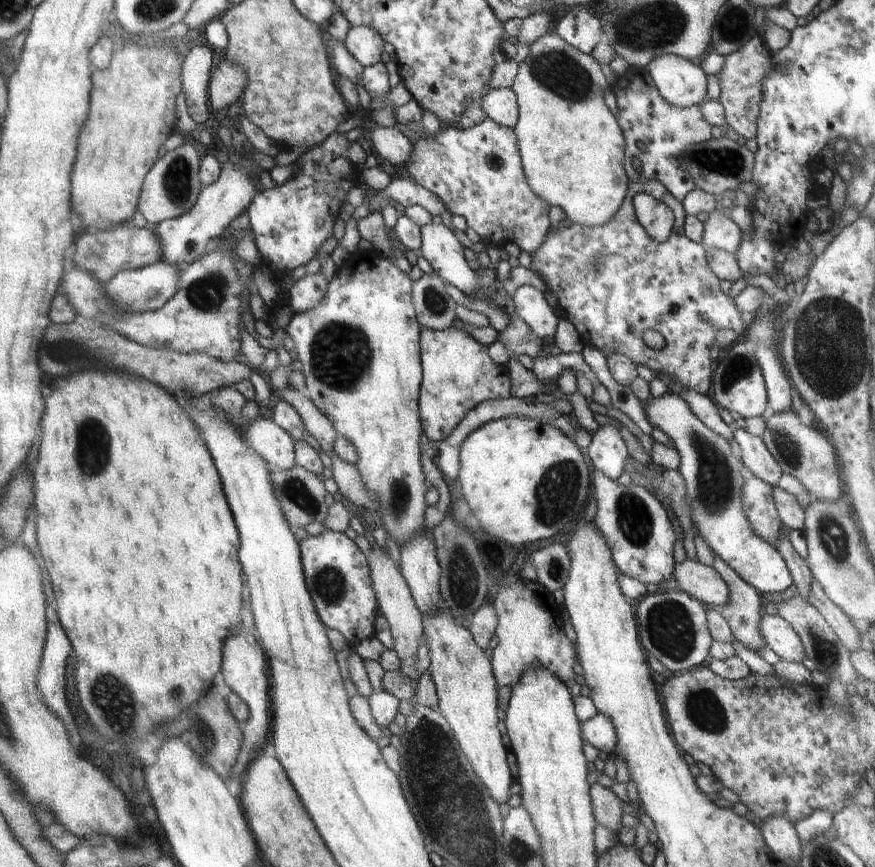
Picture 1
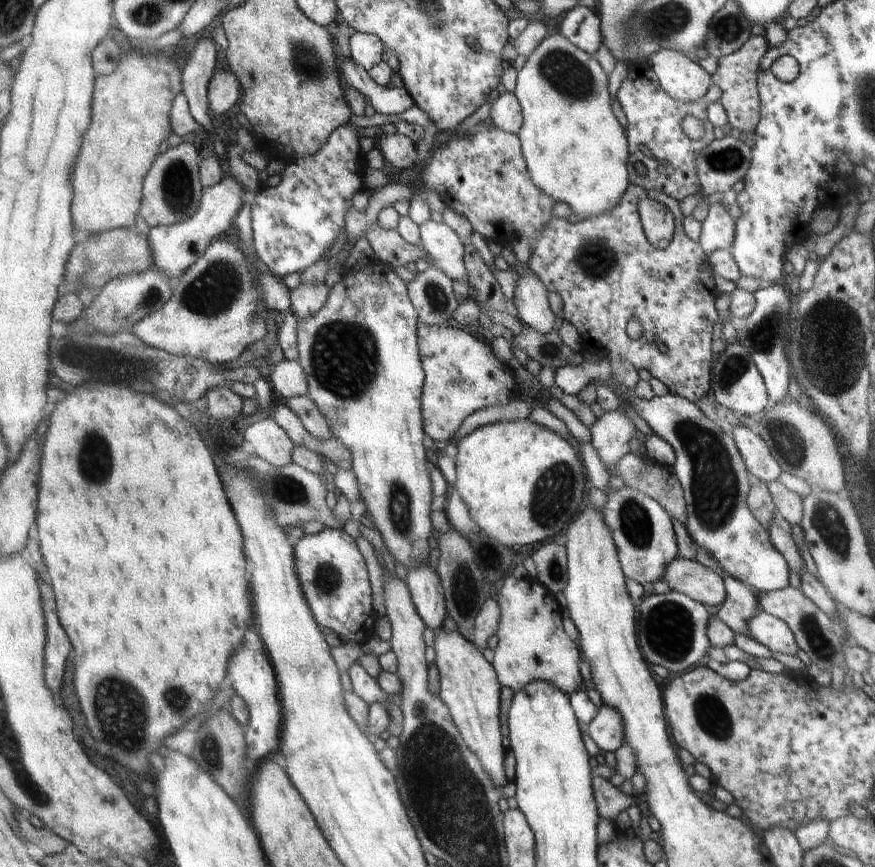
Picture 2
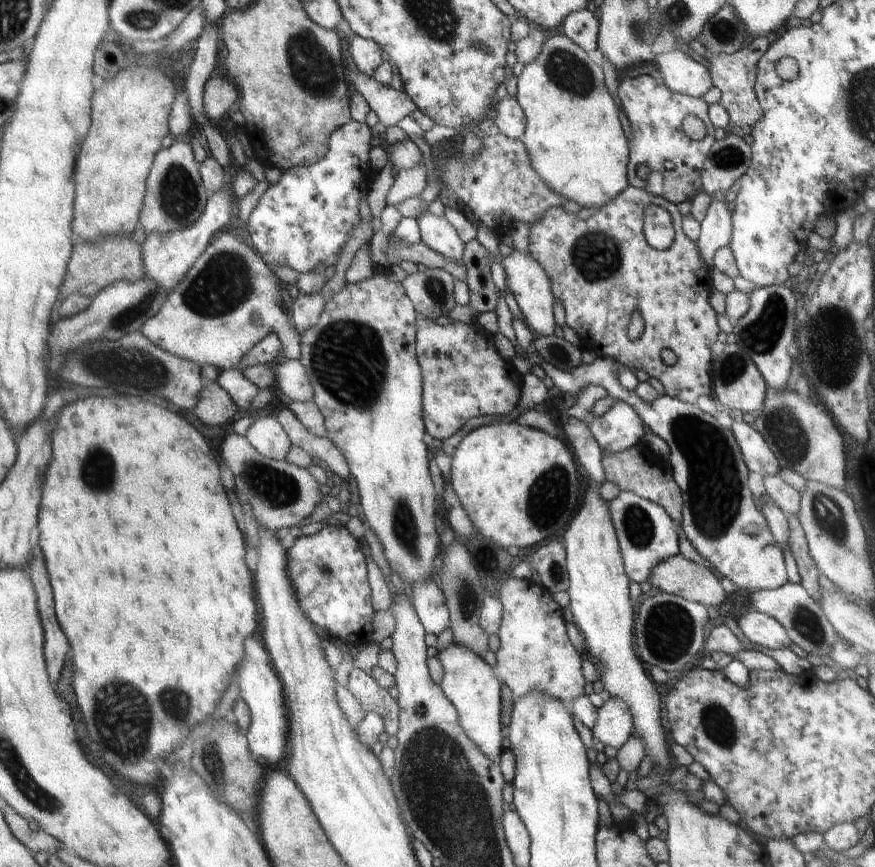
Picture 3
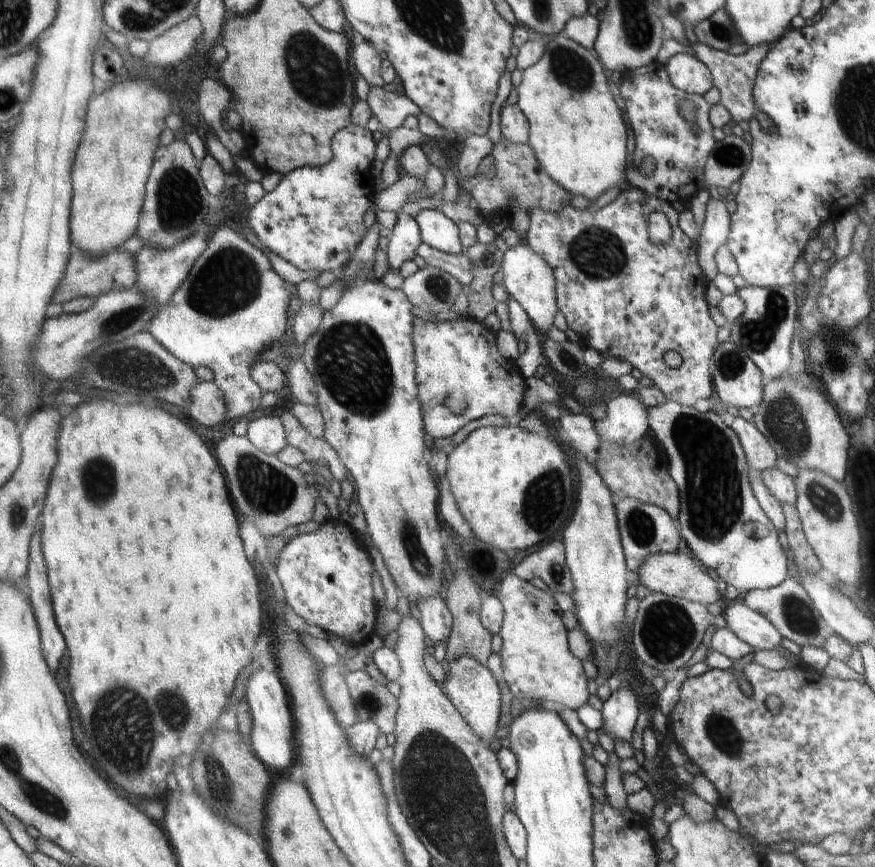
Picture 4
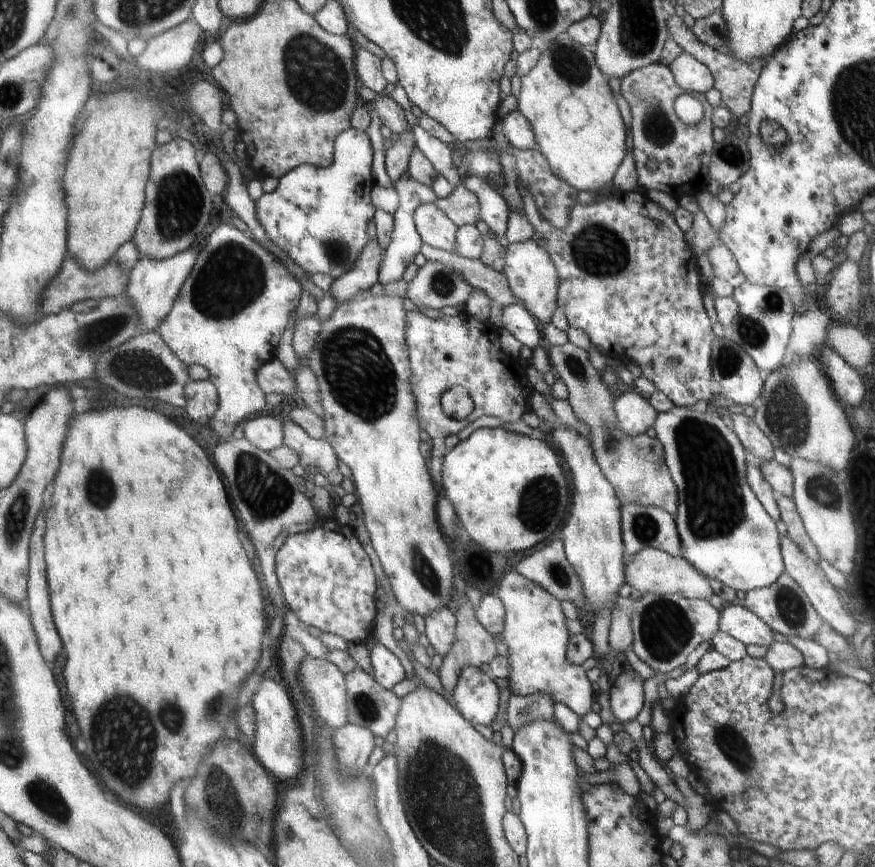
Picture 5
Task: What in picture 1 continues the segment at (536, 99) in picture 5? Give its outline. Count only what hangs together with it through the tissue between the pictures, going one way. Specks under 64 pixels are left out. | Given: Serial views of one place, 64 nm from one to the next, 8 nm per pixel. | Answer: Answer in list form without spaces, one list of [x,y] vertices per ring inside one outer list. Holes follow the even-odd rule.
[[[547,33],[532,44],[524,62],[517,64],[512,84],[519,110],[518,124],[513,129],[530,188],[550,206],[560,208],[570,222],[588,228],[602,226],[617,214],[627,195],[626,186],[629,186],[621,126],[616,124],[616,118],[602,98],[602,88],[608,86],[606,79],[591,54],[570,46],[558,34]]]

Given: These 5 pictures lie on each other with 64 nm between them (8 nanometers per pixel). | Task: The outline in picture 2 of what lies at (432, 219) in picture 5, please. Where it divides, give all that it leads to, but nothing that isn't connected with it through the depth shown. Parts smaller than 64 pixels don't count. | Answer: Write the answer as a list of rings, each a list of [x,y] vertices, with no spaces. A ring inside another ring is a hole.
[[[428,218],[419,226],[421,246],[432,265],[440,268],[454,282],[468,282],[464,266],[464,246],[460,244],[457,232],[448,228],[444,221],[436,222]]]

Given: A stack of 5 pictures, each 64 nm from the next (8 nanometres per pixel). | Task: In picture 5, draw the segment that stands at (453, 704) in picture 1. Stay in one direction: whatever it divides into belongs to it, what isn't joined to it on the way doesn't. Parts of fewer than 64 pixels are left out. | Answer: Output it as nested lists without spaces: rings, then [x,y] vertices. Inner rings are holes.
[[[464,666],[452,690],[454,708],[476,726],[490,726],[500,704],[496,682],[477,666]]]

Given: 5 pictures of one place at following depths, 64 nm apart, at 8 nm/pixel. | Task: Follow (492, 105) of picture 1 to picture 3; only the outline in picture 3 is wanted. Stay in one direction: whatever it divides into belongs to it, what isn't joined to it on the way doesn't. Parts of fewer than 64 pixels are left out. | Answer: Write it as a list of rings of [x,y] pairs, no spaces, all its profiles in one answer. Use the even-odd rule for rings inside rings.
[[[509,96],[500,100],[496,106],[495,124],[499,129],[498,132],[509,136],[514,140],[522,140],[525,135],[526,123],[525,111],[518,104],[517,99]]]

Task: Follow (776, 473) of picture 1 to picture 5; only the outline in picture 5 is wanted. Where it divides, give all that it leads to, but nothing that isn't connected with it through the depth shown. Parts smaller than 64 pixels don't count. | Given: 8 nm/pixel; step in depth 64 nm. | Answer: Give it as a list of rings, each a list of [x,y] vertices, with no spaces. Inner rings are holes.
[[[731,413],[731,418],[734,423],[734,432],[737,432],[737,435],[741,437],[749,458],[754,459],[759,466],[761,466],[761,462],[772,460],[774,446],[763,430],[758,428],[754,418],[742,413]]]

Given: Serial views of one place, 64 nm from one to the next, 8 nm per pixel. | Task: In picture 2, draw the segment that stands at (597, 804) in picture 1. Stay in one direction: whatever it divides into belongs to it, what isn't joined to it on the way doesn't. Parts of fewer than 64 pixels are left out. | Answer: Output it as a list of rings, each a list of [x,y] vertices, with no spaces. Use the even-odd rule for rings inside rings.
[[[594,774],[593,778],[594,796],[597,797],[598,812],[602,818],[615,822],[616,817],[622,810],[634,806],[638,802],[637,795],[630,796],[620,788],[612,785],[609,780]]]

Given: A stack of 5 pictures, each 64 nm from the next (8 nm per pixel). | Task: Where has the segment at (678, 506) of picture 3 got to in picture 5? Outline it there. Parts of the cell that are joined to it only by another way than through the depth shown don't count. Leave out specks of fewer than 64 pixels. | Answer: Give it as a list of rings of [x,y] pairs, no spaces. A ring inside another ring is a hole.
[[[570,341],[562,346],[549,345],[545,348],[553,372],[566,383],[568,404],[572,407],[576,418],[582,420],[592,434],[592,448],[596,462],[606,480],[612,484],[622,504],[652,505],[675,514],[680,493],[669,472],[665,461],[665,449],[660,440],[648,436],[647,433],[626,436],[622,432],[614,414],[614,393],[607,384],[604,386],[598,372],[590,366],[591,362],[588,362],[588,356],[582,348],[574,346]]]

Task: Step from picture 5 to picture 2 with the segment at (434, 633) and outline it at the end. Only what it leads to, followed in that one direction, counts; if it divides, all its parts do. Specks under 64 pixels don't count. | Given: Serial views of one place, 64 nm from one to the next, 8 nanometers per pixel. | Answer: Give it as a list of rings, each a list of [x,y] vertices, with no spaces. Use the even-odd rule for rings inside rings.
[[[434,559],[431,560],[430,565],[416,564],[416,568],[407,570],[406,584],[412,602],[425,626],[434,631],[442,629],[448,611],[440,578],[434,569]]]

